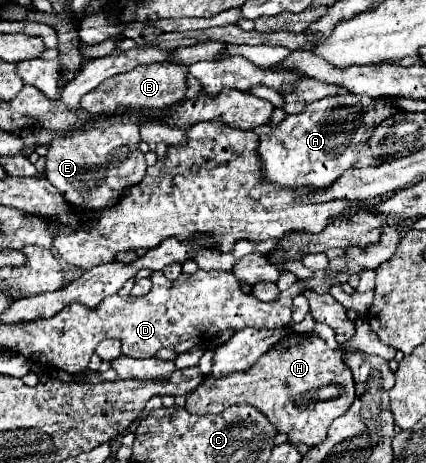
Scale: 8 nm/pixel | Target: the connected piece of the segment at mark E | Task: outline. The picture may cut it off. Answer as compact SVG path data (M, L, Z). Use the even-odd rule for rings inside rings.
M112 125L106 129L92 129L68 137L56 137L48 147L44 177L62 193L62 197L84 213L110 209L118 203L122 191L136 185L146 175L146 159L138 149L138 125Z

